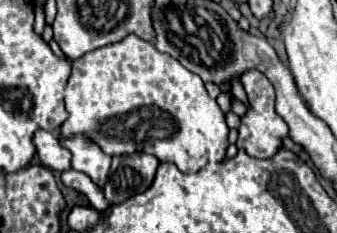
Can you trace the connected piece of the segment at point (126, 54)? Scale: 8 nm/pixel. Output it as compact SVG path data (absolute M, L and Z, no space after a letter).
M128 34L126 38L122 38L120 42L102 46L98 50L92 50L88 54L84 54L82 58L72 62L72 76L68 80L66 86L66 110L68 110L68 120L60 126L58 136L64 134L64 138L72 138L72 134L92 134L92 138L96 138L96 144L100 146L100 150L104 150L104 154L108 156L116 156L116 154L132 154L132 152L146 152L156 156L160 162L172 162L178 166L180 172L198 172L206 162L220 162L226 156L226 146L228 146L228 126L224 122L224 112L218 108L216 100L212 100L204 88L204 82L192 74L190 70L186 70L176 58L162 54L154 48L152 42L146 42L142 38L138 38L136 34Z

